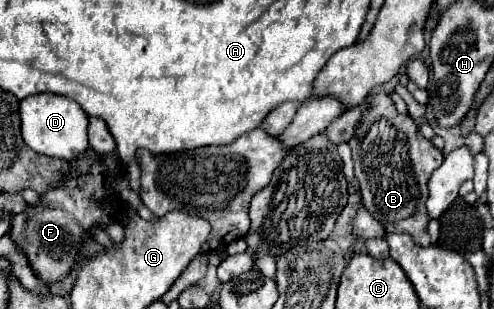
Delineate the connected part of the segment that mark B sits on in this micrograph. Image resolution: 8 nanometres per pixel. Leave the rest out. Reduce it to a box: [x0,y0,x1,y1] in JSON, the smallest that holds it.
[350,92,444,246]

